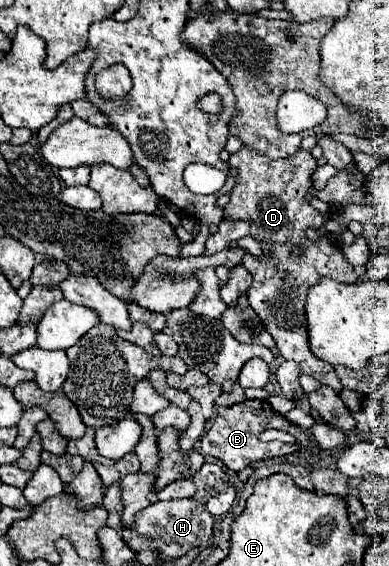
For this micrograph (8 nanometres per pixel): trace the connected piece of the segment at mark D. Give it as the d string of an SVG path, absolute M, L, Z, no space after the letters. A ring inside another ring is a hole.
M243 146L237 154L229 158L229 166L237 172L237 184L229 194L229 204L223 208L223 218L233 222L249 222L249 234L259 240L263 250L261 256L253 256L251 252L245 252L243 256L243 266L253 276L253 284L247 290L249 306L261 318L265 330L273 336L275 348L283 358L295 360L303 374L309 374L321 384L327 384L333 390L341 392L343 386L333 366L313 356L313 352L309 350L305 300L309 286L323 276L333 276L341 284L353 284L357 282L357 276L353 272L353 266L347 262L343 250L327 236L319 236L319 240L315 242L307 238L309 228L317 230L327 222L327 214L321 214L307 200L307 190L313 186L311 174L315 172L317 162L305 150L297 150L297 154L283 160L269 160L255 150ZM295 250L301 250L301 254L295 254Z

